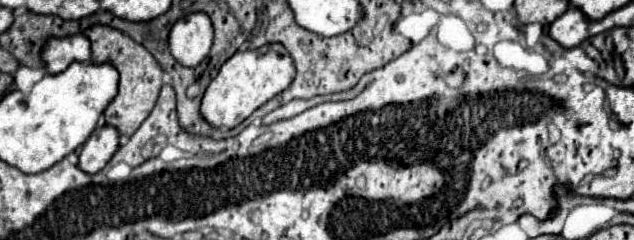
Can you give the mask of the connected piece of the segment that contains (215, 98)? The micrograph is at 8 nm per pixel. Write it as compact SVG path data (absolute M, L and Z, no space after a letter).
M268 43L258 49L236 51L220 67L220 73L208 85L202 99L202 117L214 127L232 129L240 125L260 105L270 101L274 95L282 93L294 81L294 75L294 63L282 43Z

